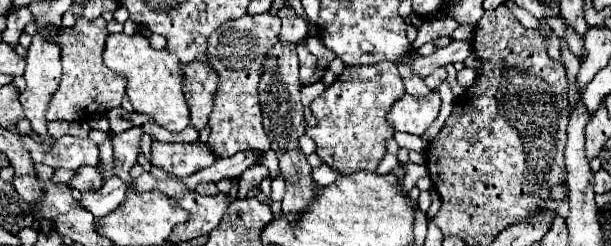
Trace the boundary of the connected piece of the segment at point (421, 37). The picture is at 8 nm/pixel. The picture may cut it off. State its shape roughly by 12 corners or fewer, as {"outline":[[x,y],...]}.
{"outline":[[452,17],[422,23],[412,47],[452,35],[458,23]]}

